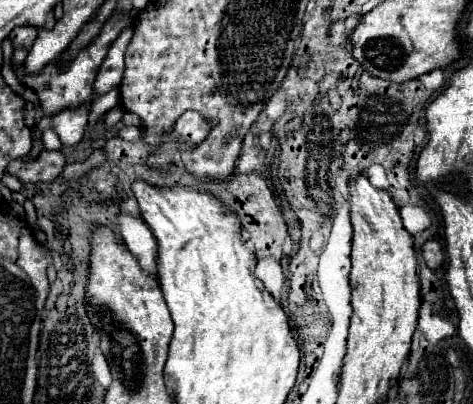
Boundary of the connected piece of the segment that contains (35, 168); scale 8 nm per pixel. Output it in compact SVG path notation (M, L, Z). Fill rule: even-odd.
M42 150L40 156L34 162L24 162L24 160L12 160L6 168L12 176L18 176L22 184L30 182L52 182L60 176L66 160L62 152L46 152Z

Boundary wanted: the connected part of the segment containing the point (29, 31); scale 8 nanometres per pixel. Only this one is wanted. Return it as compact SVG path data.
M20 26L20 28L16 28L16 30L10 34L10 40L12 40L14 48L16 48L16 46L22 46L22 48L30 50L32 44L34 44L34 40L36 40L36 34L38 34L36 28L32 28L32 26Z

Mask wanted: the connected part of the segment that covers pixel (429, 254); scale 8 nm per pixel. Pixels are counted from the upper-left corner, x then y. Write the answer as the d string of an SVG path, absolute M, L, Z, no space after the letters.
M428 240L422 250L424 250L424 260L426 260L426 264L428 264L432 270L444 264L446 256L444 256L444 252L440 250L440 242L438 242L438 240Z

